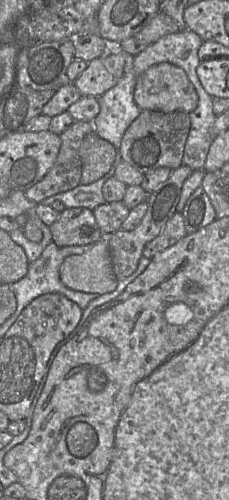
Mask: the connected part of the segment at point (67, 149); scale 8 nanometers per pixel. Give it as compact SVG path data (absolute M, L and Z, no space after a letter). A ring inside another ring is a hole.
M74 121L61 135L56 162L42 180L25 191L37 204L55 194L69 191L81 184L82 162L79 154L84 138L94 131L92 122Z

